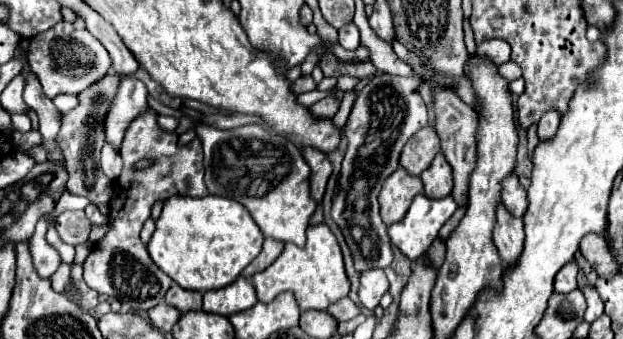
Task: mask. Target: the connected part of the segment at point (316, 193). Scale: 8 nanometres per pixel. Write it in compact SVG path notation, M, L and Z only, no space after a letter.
M305 147L301 149L307 165L311 167L311 197L321 203L321 197L325 193L325 185L327 185L327 179L333 171L327 155L321 155L321 151L311 151L311 147Z

